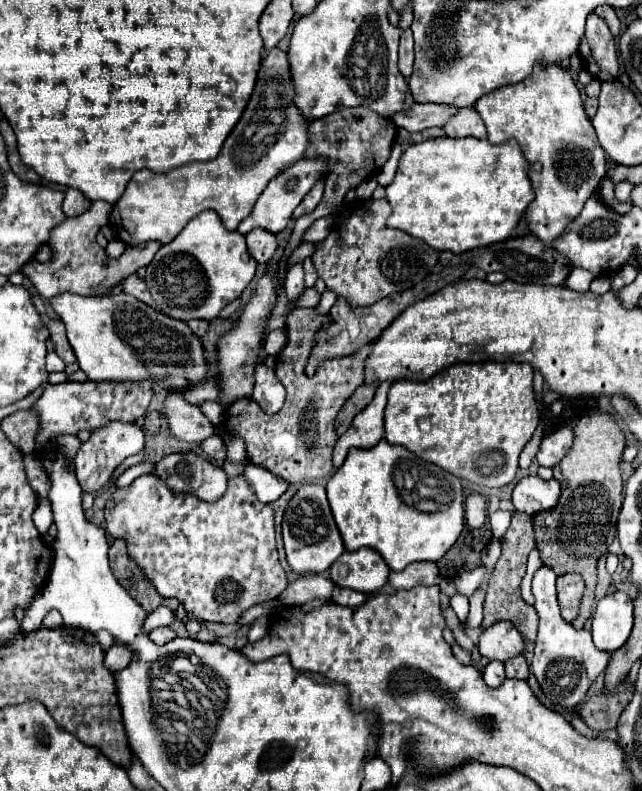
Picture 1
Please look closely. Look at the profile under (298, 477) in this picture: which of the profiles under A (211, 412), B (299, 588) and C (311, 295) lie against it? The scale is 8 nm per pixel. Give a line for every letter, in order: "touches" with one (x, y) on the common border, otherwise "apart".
A: touches (223, 417)
B: apart
C: touches (306, 307)

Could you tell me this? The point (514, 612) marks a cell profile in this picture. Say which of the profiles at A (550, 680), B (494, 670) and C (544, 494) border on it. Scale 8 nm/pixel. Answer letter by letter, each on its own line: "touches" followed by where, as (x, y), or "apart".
A: touches (537, 623)
B: apart
C: touches (523, 513)

